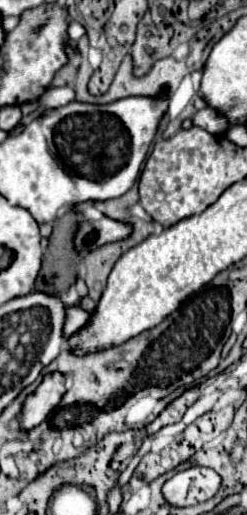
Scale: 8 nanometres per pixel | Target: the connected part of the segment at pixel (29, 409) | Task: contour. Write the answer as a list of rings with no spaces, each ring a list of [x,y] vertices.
[[[49,374],[41,382],[41,386],[31,396],[27,396],[21,410],[21,420],[19,420],[21,428],[31,430],[47,418],[47,414],[57,406],[57,402],[65,394],[63,380],[65,378],[61,374]]]

